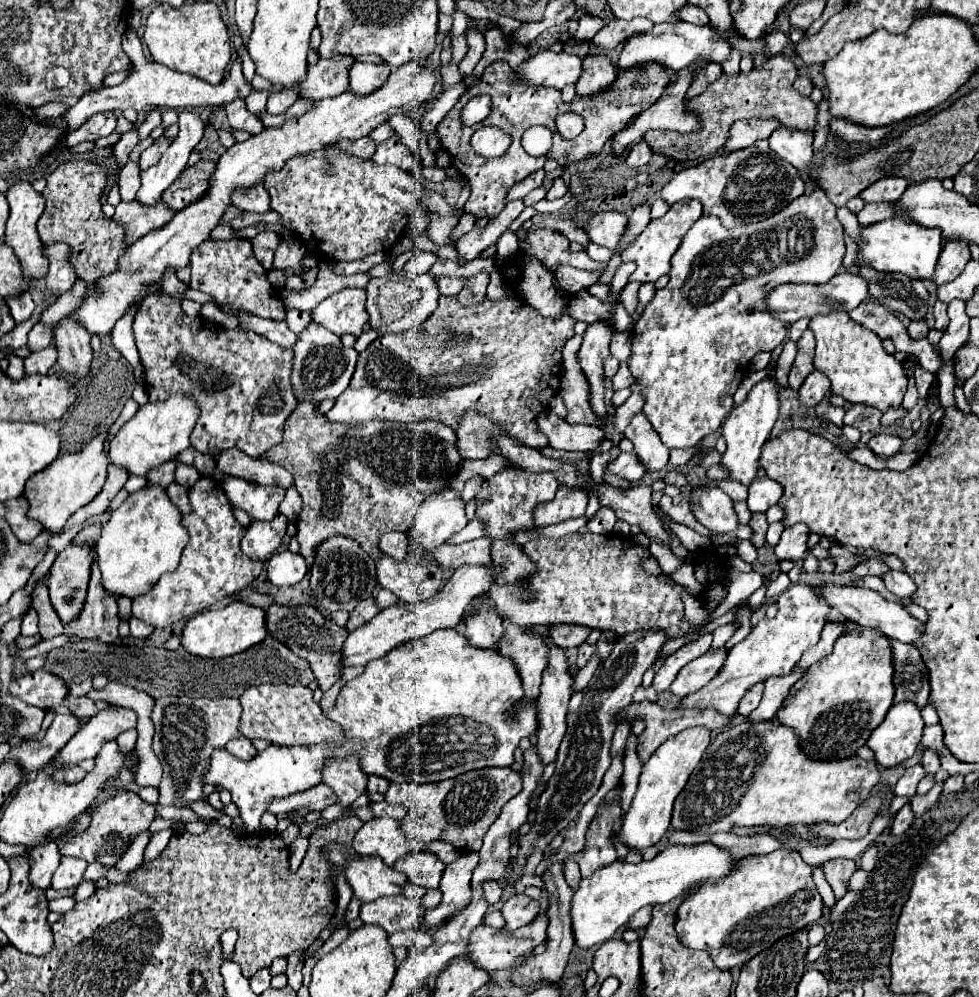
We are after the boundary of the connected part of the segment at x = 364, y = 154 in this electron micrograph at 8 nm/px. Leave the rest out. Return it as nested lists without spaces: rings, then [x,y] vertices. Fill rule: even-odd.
[[[366,136],[366,138],[358,138],[358,140],[342,140],[342,142],[338,142],[338,148],[342,148],[342,152],[346,152],[350,156],[368,160],[368,158],[372,158],[372,154],[376,150],[376,142]]]

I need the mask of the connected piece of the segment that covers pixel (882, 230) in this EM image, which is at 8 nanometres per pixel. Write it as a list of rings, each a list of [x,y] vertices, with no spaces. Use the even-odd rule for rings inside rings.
[[[888,218],[878,224],[862,228],[862,250],[858,260],[874,266],[880,272],[902,272],[912,280],[932,280],[938,256],[942,252],[942,230],[902,222],[902,218]]]

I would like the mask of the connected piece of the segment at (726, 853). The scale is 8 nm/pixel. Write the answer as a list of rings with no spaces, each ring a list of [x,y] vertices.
[[[712,842],[690,844],[690,846],[668,846],[658,852],[652,860],[642,860],[640,864],[628,862],[612,862],[608,866],[598,868],[590,878],[582,878],[580,888],[572,898],[572,930],[578,948],[588,950],[596,944],[602,944],[614,936],[614,932],[628,922],[628,918],[646,904],[666,904],[686,890],[716,882],[726,878],[742,858],[734,856],[730,848],[716,846]]]

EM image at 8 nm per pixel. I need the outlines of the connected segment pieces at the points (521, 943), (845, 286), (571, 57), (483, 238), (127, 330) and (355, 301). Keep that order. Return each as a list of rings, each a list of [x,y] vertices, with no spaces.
[[[542,912],[534,922],[530,922],[528,926],[518,928],[516,932],[506,932],[504,928],[496,930],[496,928],[488,928],[488,926],[482,924],[470,936],[470,952],[468,952],[468,956],[472,958],[474,966],[478,966],[478,968],[482,968],[486,972],[514,968],[546,938],[546,926],[548,926],[546,912]]]
[[[840,272],[836,274],[830,282],[826,284],[782,284],[776,286],[776,290],[772,290],[770,294],[766,294],[766,310],[770,310],[772,316],[780,318],[786,326],[792,326],[794,320],[800,318],[812,318],[814,314],[826,314],[832,308],[840,308],[844,306],[844,310],[854,310],[866,296],[868,296],[868,288],[866,288],[866,280],[860,278],[858,274],[850,274],[850,272]]]
[[[542,50],[520,68],[514,68],[514,72],[528,84],[562,90],[564,86],[578,82],[582,74],[582,58],[570,52],[556,54],[552,50]]]
[[[514,200],[514,202],[510,202],[510,204],[502,210],[502,214],[498,214],[498,218],[488,220],[486,226],[482,226],[482,228],[474,226],[468,234],[464,234],[464,236],[458,240],[458,246],[456,246],[458,254],[460,254],[462,258],[466,258],[466,260],[478,258],[484,248],[488,248],[488,246],[492,246],[492,244],[498,242],[498,238],[508,230],[508,226],[520,216],[520,212],[522,212],[524,208],[526,208],[526,206],[524,206],[522,200]]]
[[[128,312],[126,316],[122,316],[120,322],[116,322],[116,330],[112,332],[112,344],[114,348],[130,360],[132,366],[136,366],[140,362],[138,358],[138,350],[134,346],[134,332],[132,332],[132,322],[134,322],[134,312]]]
[[[344,288],[326,300],[322,300],[312,318],[326,326],[336,336],[342,334],[362,334],[362,326],[368,324],[366,312],[366,290],[362,288]]]

